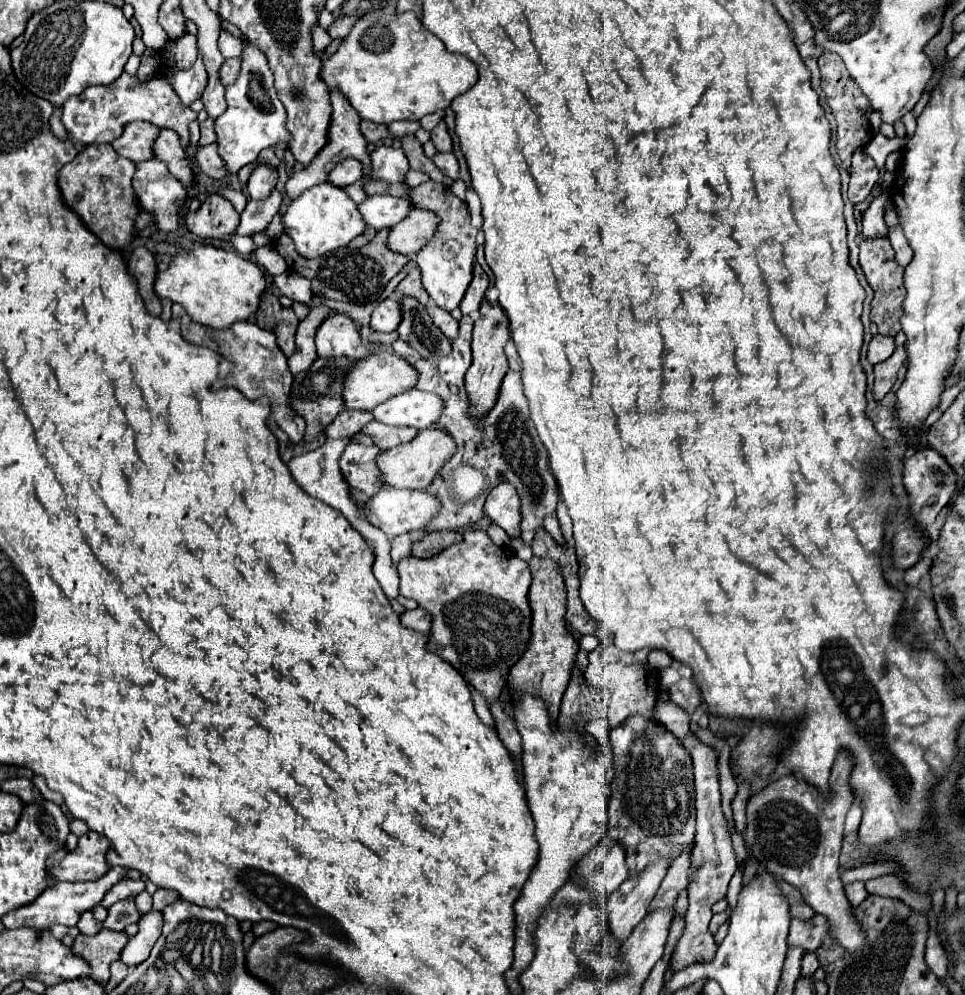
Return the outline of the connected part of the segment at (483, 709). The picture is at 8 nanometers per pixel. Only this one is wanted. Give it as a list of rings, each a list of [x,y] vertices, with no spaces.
[[[470,685],[470,693],[472,693],[472,701],[474,701],[474,709],[476,709],[476,715],[480,717],[480,721],[482,723],[486,723],[486,725],[490,725],[490,727],[494,727],[494,719],[492,719],[492,715],[490,715],[490,709],[488,709],[488,703],[486,703],[486,699]]]

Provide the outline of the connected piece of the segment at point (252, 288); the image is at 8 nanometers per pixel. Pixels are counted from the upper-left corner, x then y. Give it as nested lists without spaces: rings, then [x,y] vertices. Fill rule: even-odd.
[[[214,245],[194,247],[176,255],[168,269],[160,271],[154,281],[154,291],[160,299],[168,297],[170,301],[180,303],[194,323],[212,329],[226,329],[230,323],[244,321],[254,315],[264,287],[264,273],[254,261],[242,259],[234,251],[224,251]]]

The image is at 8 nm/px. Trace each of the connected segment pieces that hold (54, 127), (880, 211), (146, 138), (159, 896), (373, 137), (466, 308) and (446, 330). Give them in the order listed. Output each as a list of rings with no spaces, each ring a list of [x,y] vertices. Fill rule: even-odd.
[[[58,107],[52,113],[52,117],[50,117],[50,131],[54,133],[54,137],[64,141],[67,139],[67,131],[64,125],[62,125],[62,121],[60,121],[60,113],[62,113],[62,107]]]
[[[880,195],[872,201],[872,205],[864,211],[862,217],[862,237],[864,239],[876,239],[876,237],[886,237],[888,227],[884,223],[884,205],[886,205],[888,195]]]
[[[142,121],[126,123],[124,133],[118,139],[114,139],[110,145],[118,155],[134,163],[148,161],[154,159],[154,153],[150,151],[150,143],[154,143],[154,135],[158,135],[158,131],[160,129],[156,129],[150,123],[142,123]]]
[[[158,889],[154,893],[154,911],[162,911],[166,905],[178,901],[178,893],[176,891],[170,891],[170,889]]]
[[[362,121],[360,131],[362,131],[362,135],[366,137],[368,143],[382,143],[384,139],[394,139],[386,129],[386,125],[378,125],[378,123],[372,123],[372,121]]]
[[[476,263],[474,265],[474,279],[472,279],[472,283],[470,283],[470,287],[468,287],[462,303],[460,303],[462,315],[470,315],[472,311],[476,311],[480,307],[486,289],[488,289],[488,277],[486,277],[484,269]]]
[[[426,305],[426,311],[428,311],[428,315],[432,317],[434,325],[436,325],[450,341],[458,335],[458,321],[456,321],[450,313],[442,311],[442,309],[436,307],[436,305]]]

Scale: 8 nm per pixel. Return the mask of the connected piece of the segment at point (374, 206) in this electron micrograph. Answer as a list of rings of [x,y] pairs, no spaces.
[[[372,195],[358,205],[362,221],[376,231],[394,227],[394,223],[400,223],[410,209],[412,207],[406,199],[392,195]]]

